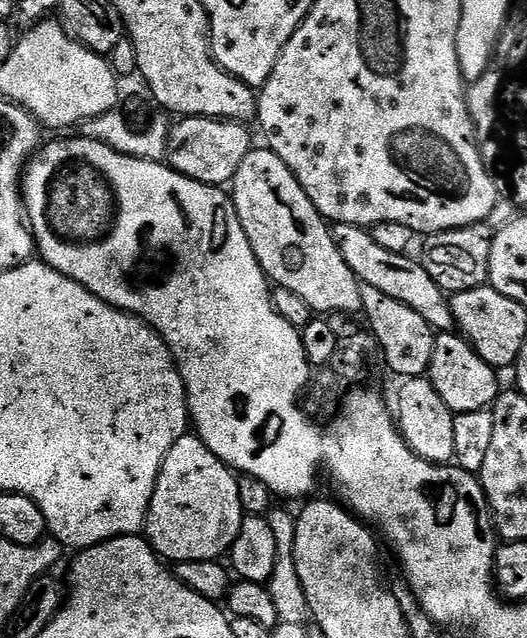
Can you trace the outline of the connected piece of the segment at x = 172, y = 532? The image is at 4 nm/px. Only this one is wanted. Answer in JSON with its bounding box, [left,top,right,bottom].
[144,434,243,562]

